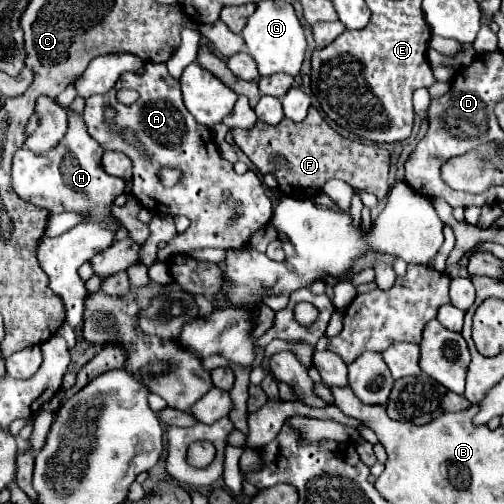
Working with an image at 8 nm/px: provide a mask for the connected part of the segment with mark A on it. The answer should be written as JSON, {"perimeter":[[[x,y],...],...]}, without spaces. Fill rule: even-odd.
{"perimeter":[[[146,64],[142,74],[126,72],[116,82],[114,90],[108,96],[90,96],[86,98],[84,122],[88,134],[104,148],[124,152],[134,164],[134,182],[132,194],[146,206],[152,214],[170,214],[186,216],[190,220],[188,230],[178,233],[160,250],[158,258],[166,260],[174,254],[184,254],[194,248],[248,248],[250,236],[266,226],[272,218],[272,200],[266,194],[260,178],[248,170],[246,174],[236,174],[232,164],[224,160],[214,144],[212,130],[198,124],[194,116],[186,110],[180,94],[180,82],[168,74],[166,64]],[[120,88],[132,88],[140,98],[126,106],[116,100]],[[110,104],[118,110],[118,116],[112,126],[106,128],[102,108]],[[130,130],[142,144],[144,152],[138,152],[130,142],[122,138],[122,132]],[[160,166],[178,166],[182,168],[182,180],[166,188],[158,182],[156,172]],[[228,192],[228,196],[224,194]]]}

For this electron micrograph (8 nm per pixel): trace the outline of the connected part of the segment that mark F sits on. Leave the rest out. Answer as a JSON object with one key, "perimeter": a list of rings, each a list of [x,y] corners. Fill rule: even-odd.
{"perimeter":[[[316,108],[308,110],[304,122],[294,124],[284,118],[278,126],[270,126],[266,122],[256,122],[250,130],[232,130],[232,138],[236,146],[252,160],[252,164],[260,170],[260,174],[274,174],[278,182],[278,190],[290,198],[314,198],[322,186],[332,180],[340,178],[354,188],[364,188],[366,192],[374,194],[380,202],[386,198],[390,184],[388,184],[388,166],[390,154],[380,148],[372,146],[370,142],[362,140],[348,140],[340,136],[328,122],[320,116]],[[274,154],[280,154],[288,160],[286,166],[276,166],[270,162]]]}

